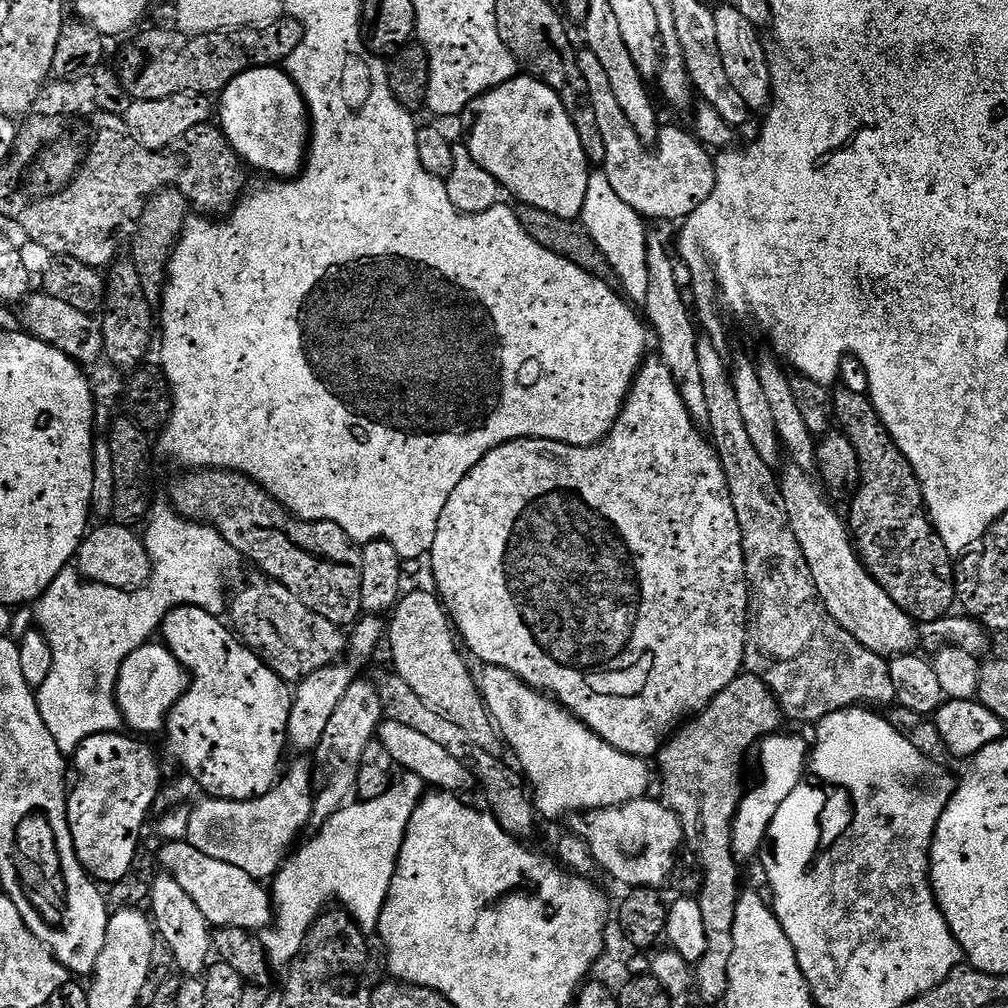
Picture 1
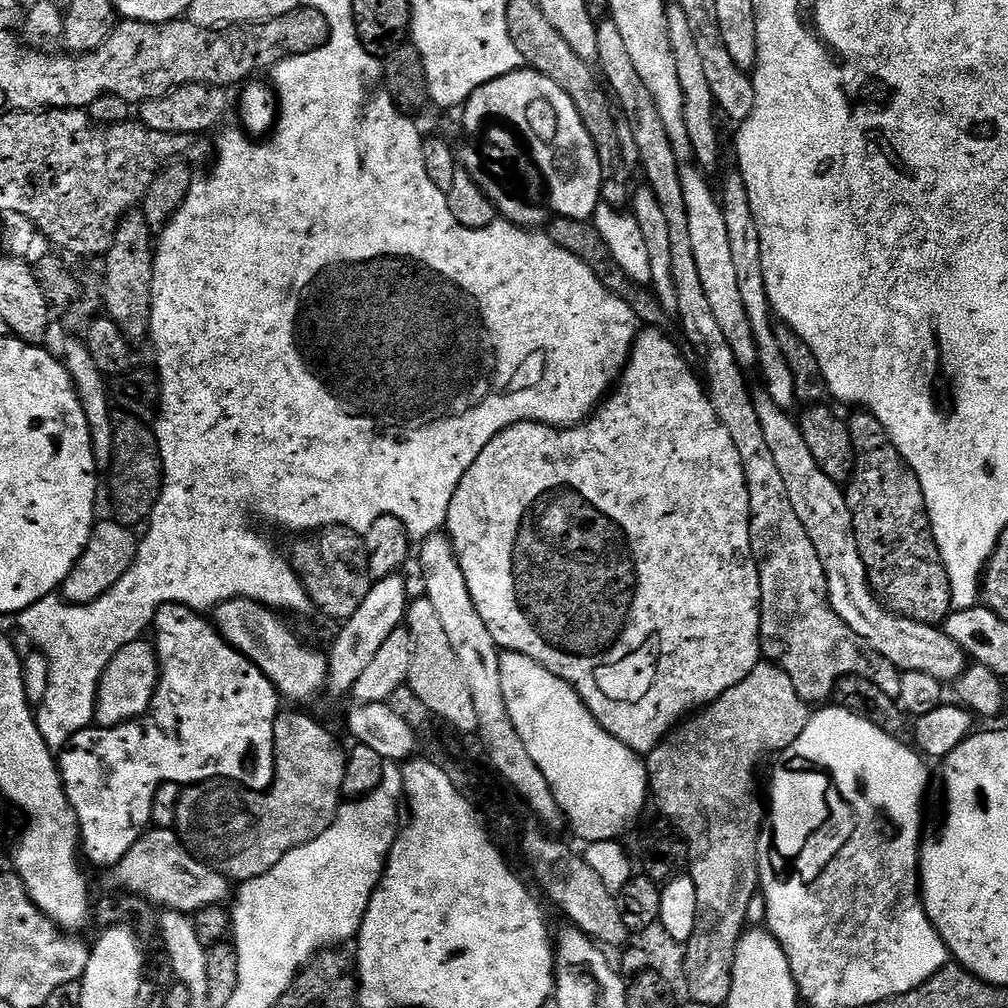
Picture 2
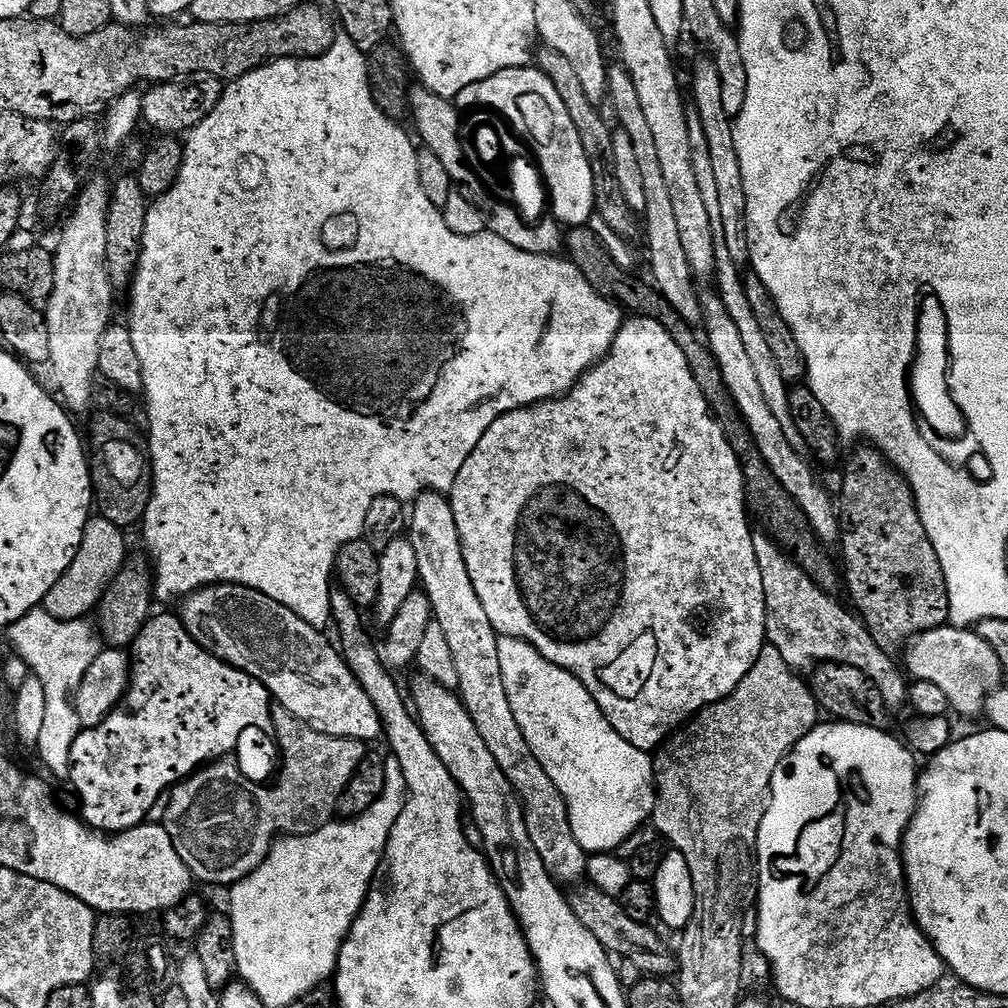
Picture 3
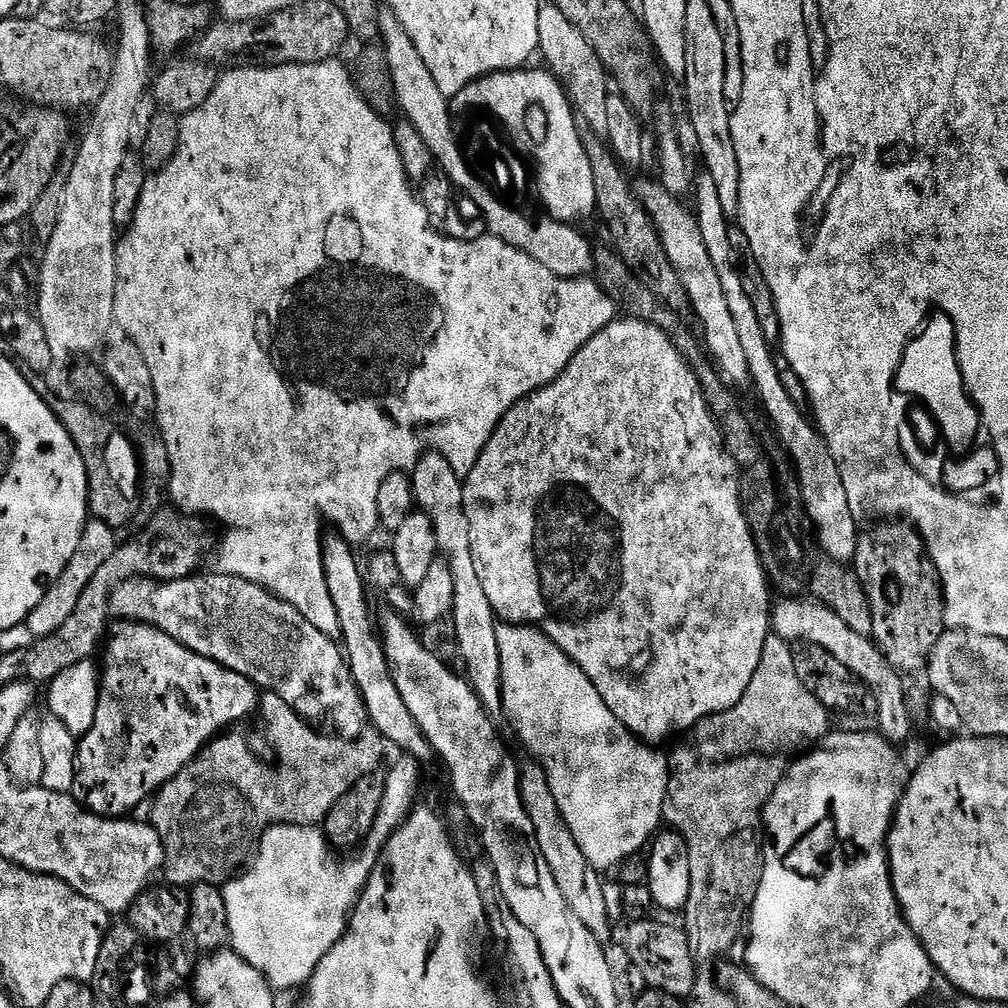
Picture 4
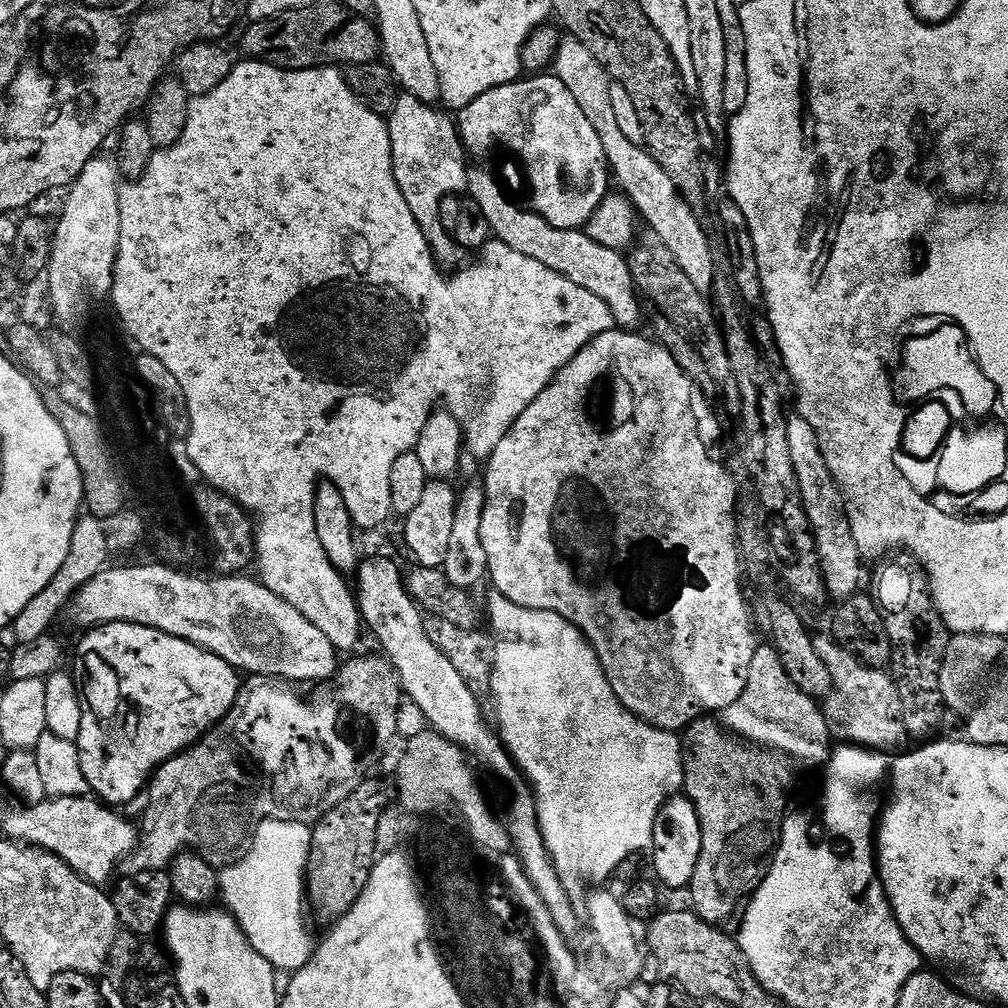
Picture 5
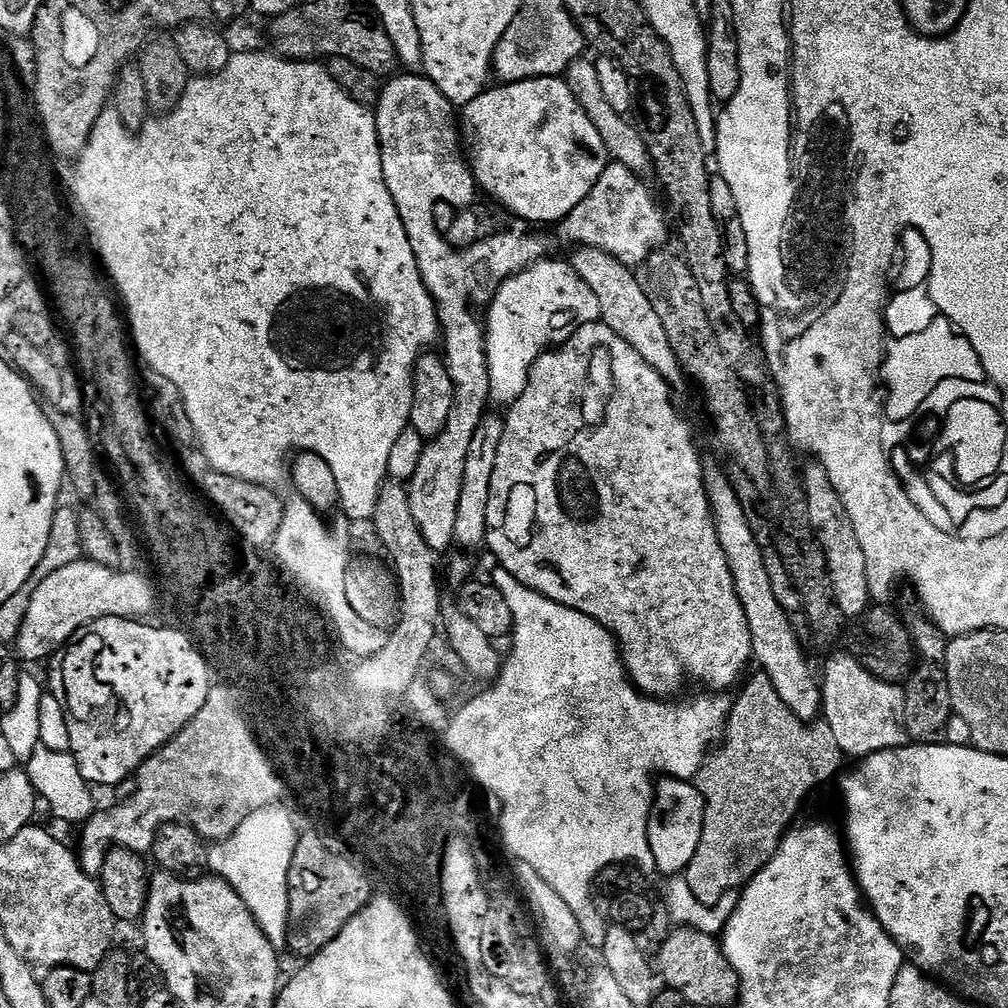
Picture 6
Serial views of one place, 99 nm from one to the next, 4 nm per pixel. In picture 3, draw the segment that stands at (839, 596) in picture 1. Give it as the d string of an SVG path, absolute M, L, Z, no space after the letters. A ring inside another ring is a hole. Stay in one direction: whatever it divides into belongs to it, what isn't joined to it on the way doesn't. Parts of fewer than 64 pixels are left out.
M705 291L700 297L700 305L704 311L703 331L706 333L706 343L718 362L718 370L722 374L722 382L726 382L726 390L732 395L732 403L736 405L740 418L748 428L748 435L756 443L756 448L762 454L766 466L774 470L774 478L782 482L786 494L798 502L802 514L810 522L812 531L816 533L817 541L825 545L832 544L841 539L840 517L834 507L834 500L824 493L822 485L816 481L812 468L803 459L801 452L790 446L786 434L782 431L782 422L774 418L766 397L762 395L762 386L758 383L758 377L754 371L754 365L750 363L738 326L734 326L734 318L730 318L730 310L722 302L722 298L715 291ZM951 626L935 628L911 641L904 654L902 664L907 675L913 681L921 680L939 686L942 694L946 694L953 713L979 717L984 711L989 691L1001 683L1002 669L994 650L990 650L988 643L974 630Z

